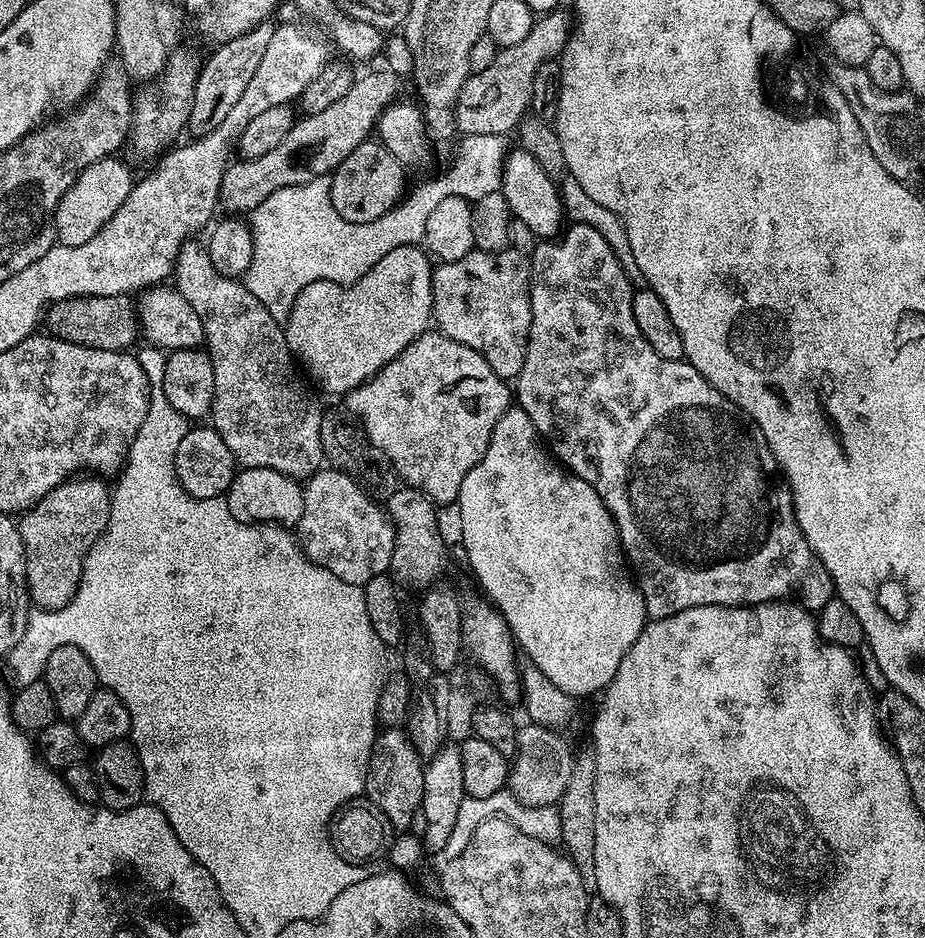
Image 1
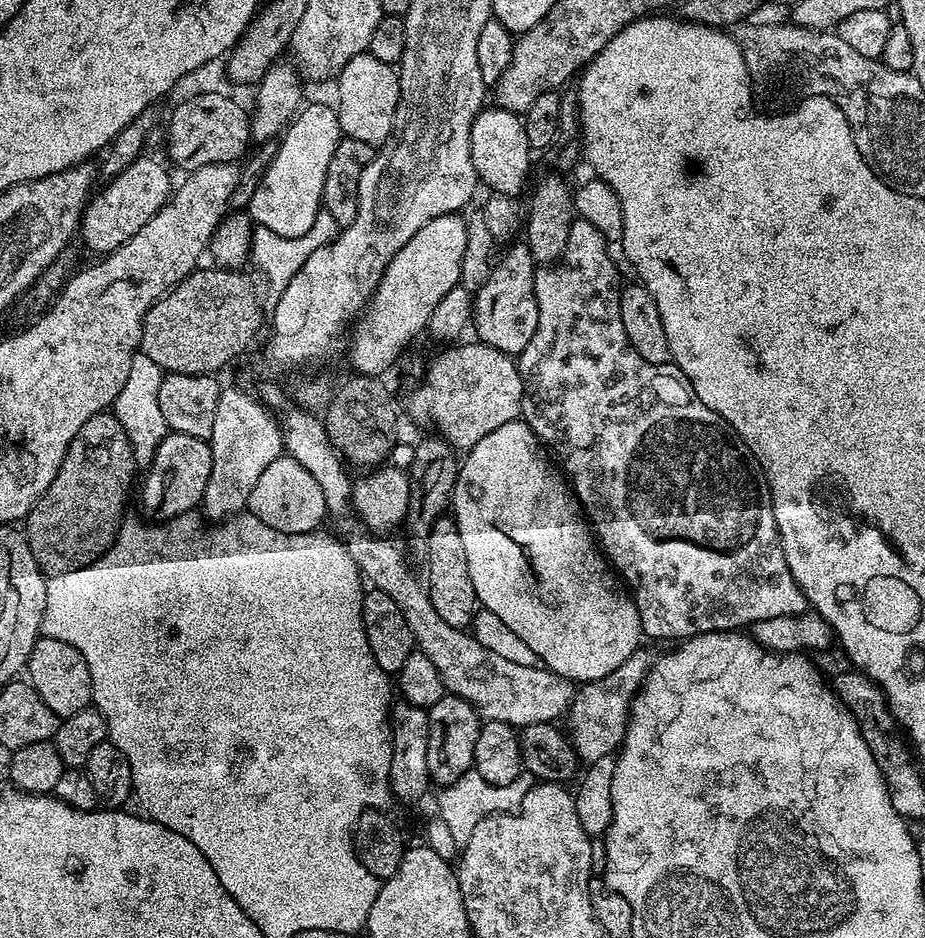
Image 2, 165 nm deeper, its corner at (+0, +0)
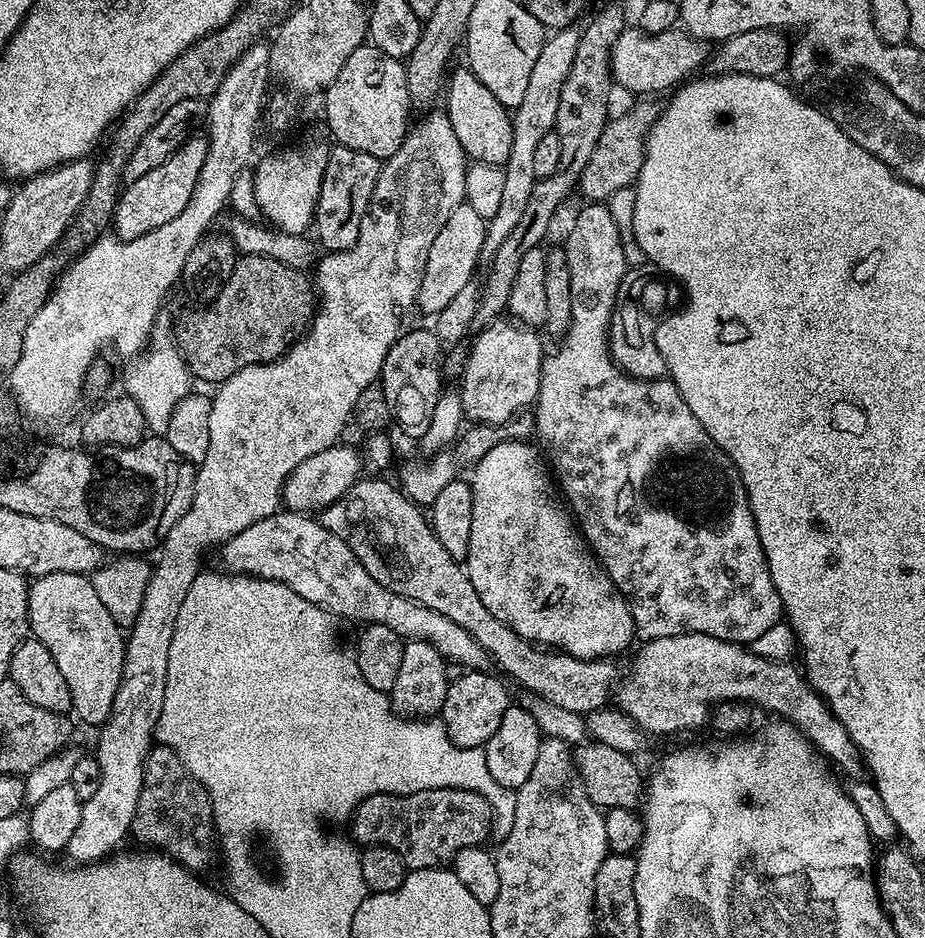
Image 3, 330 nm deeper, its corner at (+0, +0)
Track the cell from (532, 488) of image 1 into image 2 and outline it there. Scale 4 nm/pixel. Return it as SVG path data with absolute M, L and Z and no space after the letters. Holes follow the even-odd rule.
M520 418L506 422L506 426L498 426L498 430L486 434L482 442L467 449L465 456L468 457L465 460L463 457L458 464L450 512L458 526L458 534L462 534L462 543L466 549L466 566L470 570L470 582L474 582L477 601L486 610L498 614L498 618L502 618L502 622L506 622L506 626L510 626L510 630L514 630L514 634L518 634L518 638L522 638L522 642L526 642L526 646L530 646L530 650L538 654L543 667L558 673L562 678L588 684L591 680L606 678L610 670L618 670L618 666L622 666L622 662L626 662L626 658L630 658L630 654L634 654L641 647L642 633L636 603L623 587L616 588L617 577L610 571L610 565L594 539L594 533L579 503L574 499L569 481L558 471L557 465L542 447L532 427Z

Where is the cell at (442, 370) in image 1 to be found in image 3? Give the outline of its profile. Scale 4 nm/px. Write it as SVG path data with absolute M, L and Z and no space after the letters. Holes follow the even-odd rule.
M497 318L492 321L491 324L487 324L483 330L475 333L474 339L476 341L471 341L470 351L468 354L468 361L464 367L464 374L462 377L462 383L464 383L464 388L459 389L459 394L461 396L462 406L464 407L464 415L467 417L472 424L505 424L507 420L512 419L513 416L519 416L525 411L524 408L527 406L535 405L536 395L538 394L538 386L540 385L540 363L544 361L546 355L546 348L540 345L540 340L535 331L527 326L521 326L519 323L513 322L508 318Z

